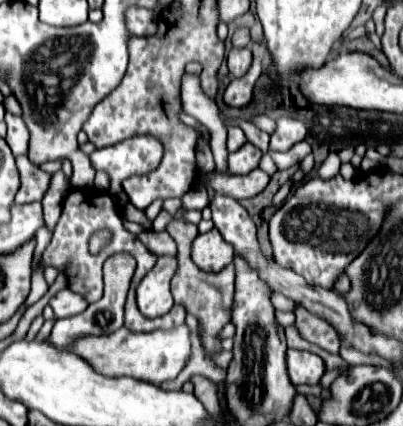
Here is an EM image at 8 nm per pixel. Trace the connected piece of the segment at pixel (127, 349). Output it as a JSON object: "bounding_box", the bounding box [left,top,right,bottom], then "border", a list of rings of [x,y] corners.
{"bounding_box":[70,324,192,386],"border":[[[186,324],[174,326],[170,330],[154,330],[148,334],[134,334],[128,328],[120,328],[108,336],[80,338],[80,342],[76,342],[76,346],[70,348],[70,352],[80,354],[102,374],[130,376],[130,378],[138,378],[162,386],[164,382],[174,380],[190,360],[192,356],[190,334],[192,330]]]}

